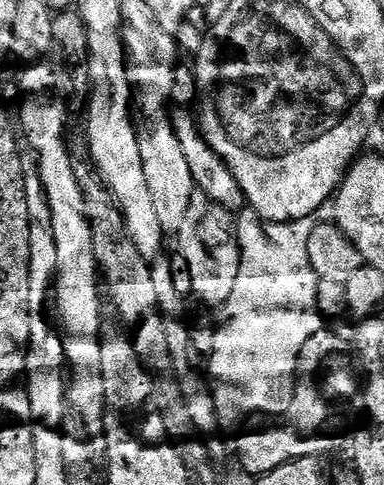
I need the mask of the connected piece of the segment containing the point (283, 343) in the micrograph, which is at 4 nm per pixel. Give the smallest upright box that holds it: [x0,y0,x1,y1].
[207,208,323,427]

